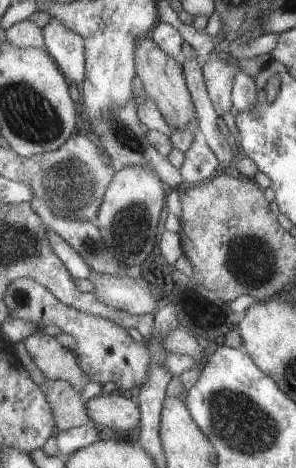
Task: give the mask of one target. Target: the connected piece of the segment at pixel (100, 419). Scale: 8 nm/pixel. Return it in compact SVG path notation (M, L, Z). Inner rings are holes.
M104 396L87 400L85 404L90 421L106 428L113 428L120 432L128 432L139 425L141 421L139 406L130 402L124 396Z

